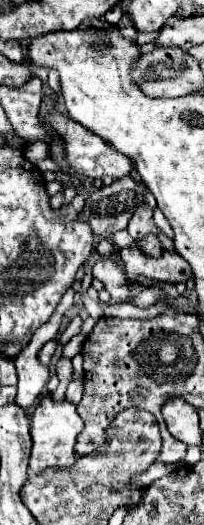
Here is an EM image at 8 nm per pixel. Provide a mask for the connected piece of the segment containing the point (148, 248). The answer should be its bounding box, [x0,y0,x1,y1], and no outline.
[137,236,161,256]

